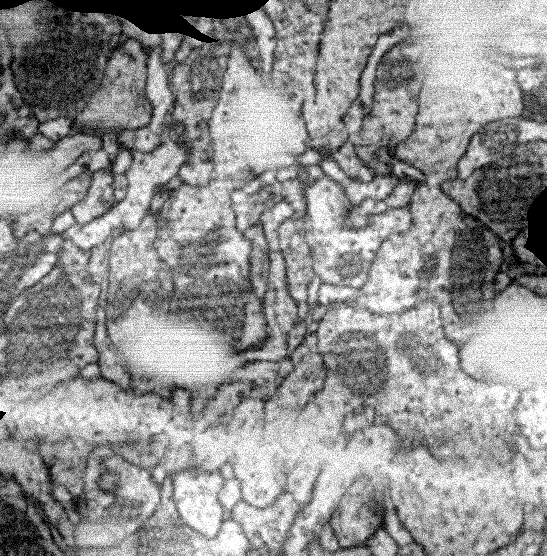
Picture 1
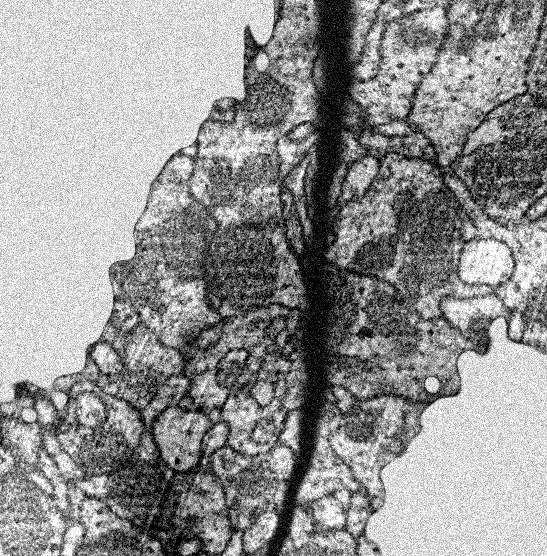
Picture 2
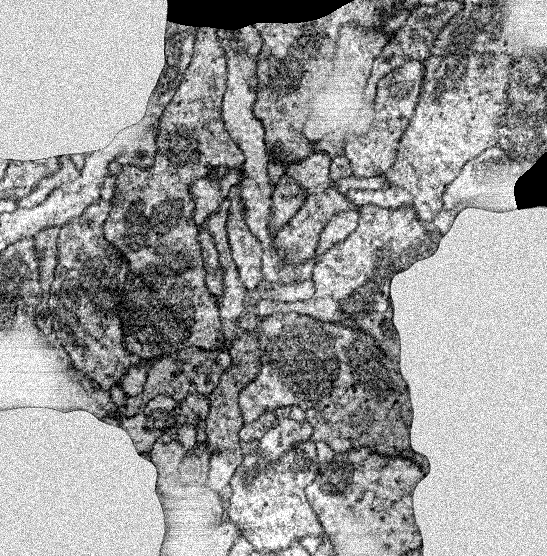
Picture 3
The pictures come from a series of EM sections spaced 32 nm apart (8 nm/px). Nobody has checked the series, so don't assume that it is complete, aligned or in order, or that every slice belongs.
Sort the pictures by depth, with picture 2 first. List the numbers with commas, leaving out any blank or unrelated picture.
2, 3, 1

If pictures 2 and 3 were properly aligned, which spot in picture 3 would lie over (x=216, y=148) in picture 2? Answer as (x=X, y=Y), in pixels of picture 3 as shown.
(x=131, y=189)

